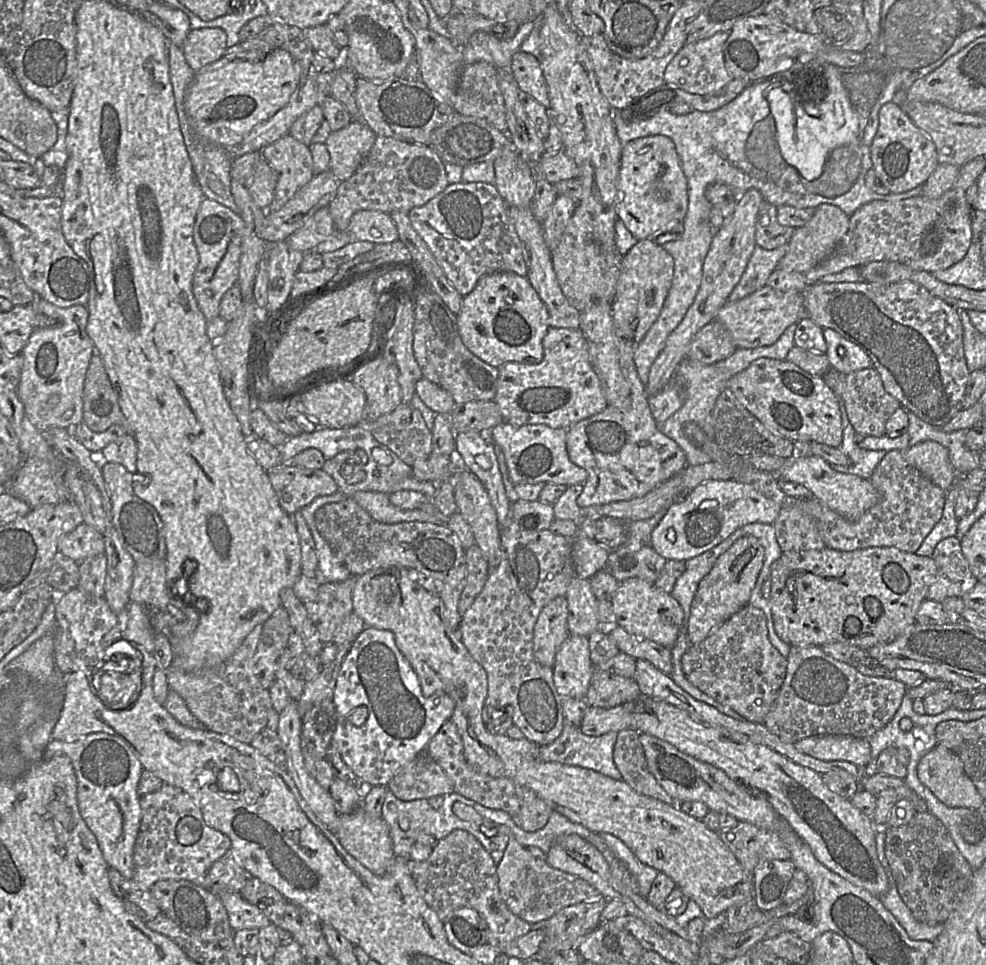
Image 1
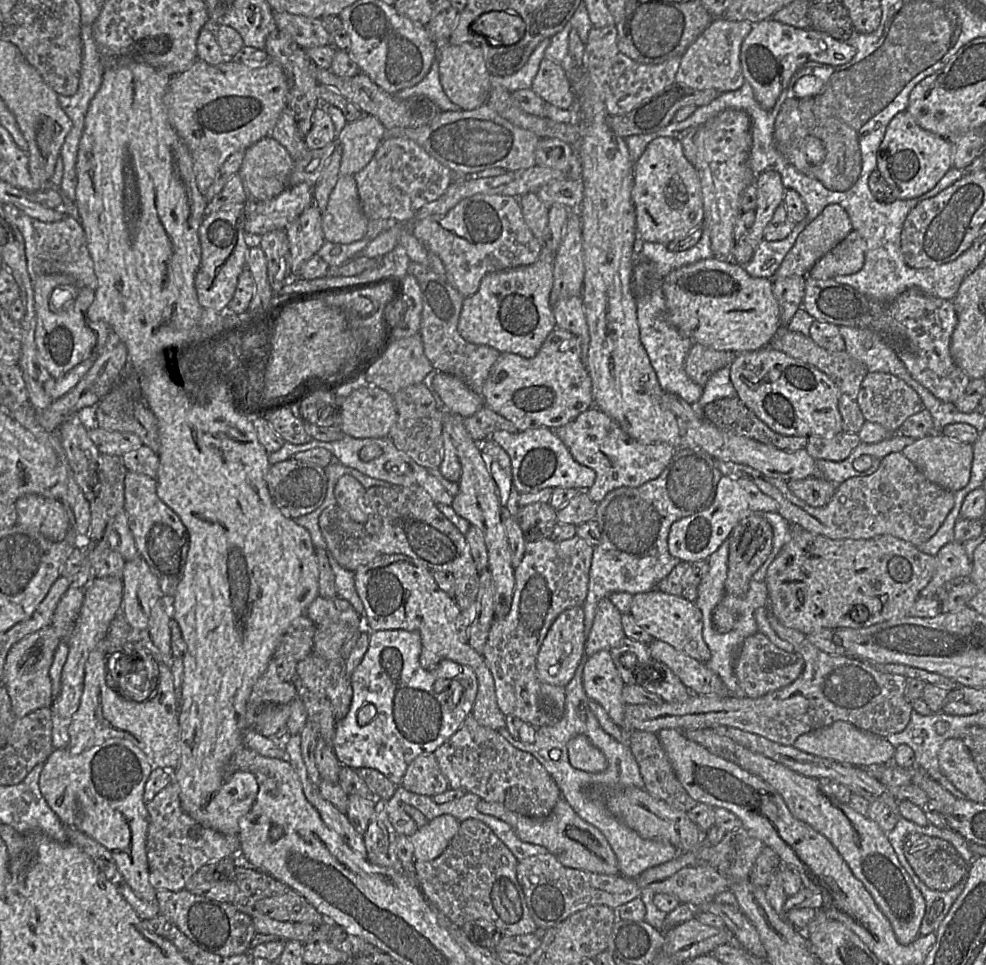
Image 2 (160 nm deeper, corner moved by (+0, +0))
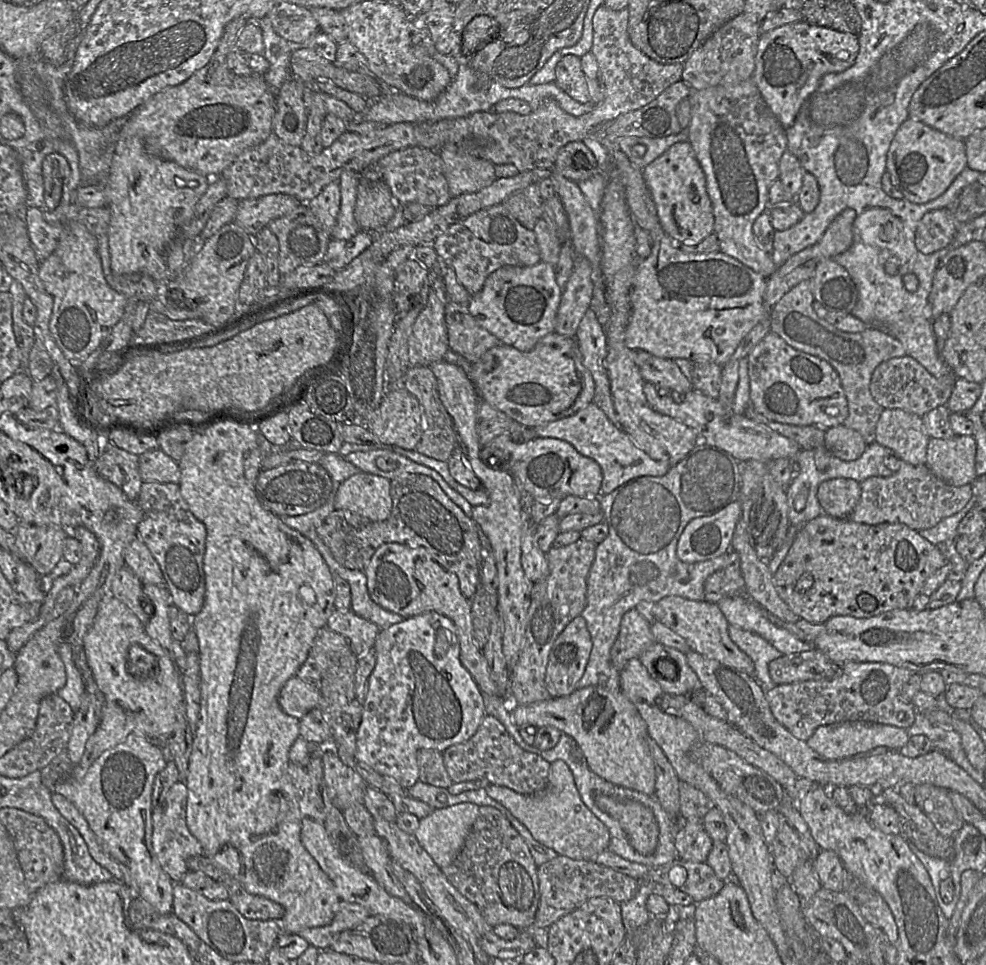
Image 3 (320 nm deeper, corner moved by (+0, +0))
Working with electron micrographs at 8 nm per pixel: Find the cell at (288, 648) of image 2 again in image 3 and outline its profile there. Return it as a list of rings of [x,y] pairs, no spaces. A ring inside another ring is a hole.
[[[323,627],[318,631],[296,677],[309,683],[319,684],[327,668],[348,653],[350,653],[350,644],[347,639],[330,628]]]

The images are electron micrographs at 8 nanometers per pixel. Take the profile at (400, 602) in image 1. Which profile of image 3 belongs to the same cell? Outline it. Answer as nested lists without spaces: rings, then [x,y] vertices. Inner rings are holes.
[[[383,544],[375,551],[364,569],[368,593],[376,604],[404,618],[426,612],[436,612],[448,617],[455,626],[462,665],[471,673],[483,695],[499,696],[484,653],[473,638],[470,599],[461,593],[458,577],[449,570],[450,565],[443,565],[438,559],[438,555],[431,554],[423,547]]]

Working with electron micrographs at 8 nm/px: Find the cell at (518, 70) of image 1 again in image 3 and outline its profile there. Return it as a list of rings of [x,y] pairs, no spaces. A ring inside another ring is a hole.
[[[562,56],[555,67],[554,83],[577,102],[588,103],[591,101],[587,79],[578,56]]]

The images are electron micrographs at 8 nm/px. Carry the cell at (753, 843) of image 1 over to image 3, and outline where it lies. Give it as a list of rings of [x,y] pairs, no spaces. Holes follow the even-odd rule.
[[[558,855],[537,867],[540,900],[534,924],[549,928],[554,922],[591,898],[609,897],[620,903],[629,901],[637,893],[640,881],[600,865],[593,860],[575,860]]]

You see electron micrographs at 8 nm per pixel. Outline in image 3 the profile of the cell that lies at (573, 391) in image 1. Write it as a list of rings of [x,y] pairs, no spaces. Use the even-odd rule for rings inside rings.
[[[556,332],[545,335],[528,352],[499,343],[471,365],[469,377],[474,382],[480,399],[504,412],[512,420],[531,428],[572,415],[594,398],[595,384],[591,373],[583,364],[576,339]]]

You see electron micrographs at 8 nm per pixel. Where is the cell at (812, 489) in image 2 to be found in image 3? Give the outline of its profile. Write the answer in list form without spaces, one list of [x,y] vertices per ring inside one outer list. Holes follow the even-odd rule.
[[[853,479],[826,480],[817,489],[817,499],[823,513],[834,518],[848,518],[859,503],[860,498],[860,483]]]

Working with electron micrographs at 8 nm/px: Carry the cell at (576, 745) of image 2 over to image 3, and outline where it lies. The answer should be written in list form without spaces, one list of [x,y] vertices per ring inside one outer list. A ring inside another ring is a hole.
[[[588,686],[564,697],[527,705],[511,703],[511,706],[512,719],[518,727],[555,727],[576,742],[592,772],[613,784],[655,795],[655,764],[648,744],[647,725],[620,690]]]

